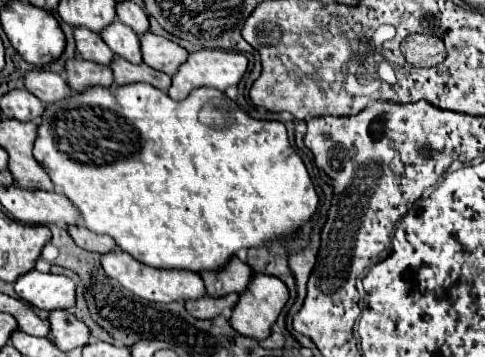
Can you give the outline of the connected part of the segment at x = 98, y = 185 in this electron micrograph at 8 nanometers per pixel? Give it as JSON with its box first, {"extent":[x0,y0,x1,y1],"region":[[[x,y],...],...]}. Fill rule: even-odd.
{"extent":[34,83,320,273],"region":[[[146,83],[122,85],[122,87],[114,87],[114,89],[94,87],[94,89],[88,89],[86,93],[74,93],[72,99],[66,99],[66,101],[60,101],[60,103],[46,107],[46,111],[42,115],[42,123],[38,125],[38,139],[34,143],[34,157],[44,167],[44,171],[50,175],[52,183],[56,185],[56,191],[62,189],[62,193],[78,207],[78,211],[82,213],[84,225],[90,231],[100,233],[100,235],[110,235],[122,251],[130,253],[136,261],[150,265],[150,267],[156,267],[156,269],[186,269],[186,271],[194,271],[194,273],[218,271],[240,249],[264,247],[264,245],[272,245],[272,243],[286,245],[298,235],[302,225],[312,219],[312,215],[318,209],[318,201],[320,201],[304,161],[300,159],[300,155],[292,149],[292,145],[288,141],[284,123],[252,119],[244,109],[238,107],[236,101],[228,99],[222,91],[212,89],[212,87],[198,87],[184,101],[174,101],[168,97],[168,93],[156,89],[154,85],[146,85]],[[216,101],[218,101],[218,105],[212,107],[210,117],[208,117],[206,105],[216,103]]]}

